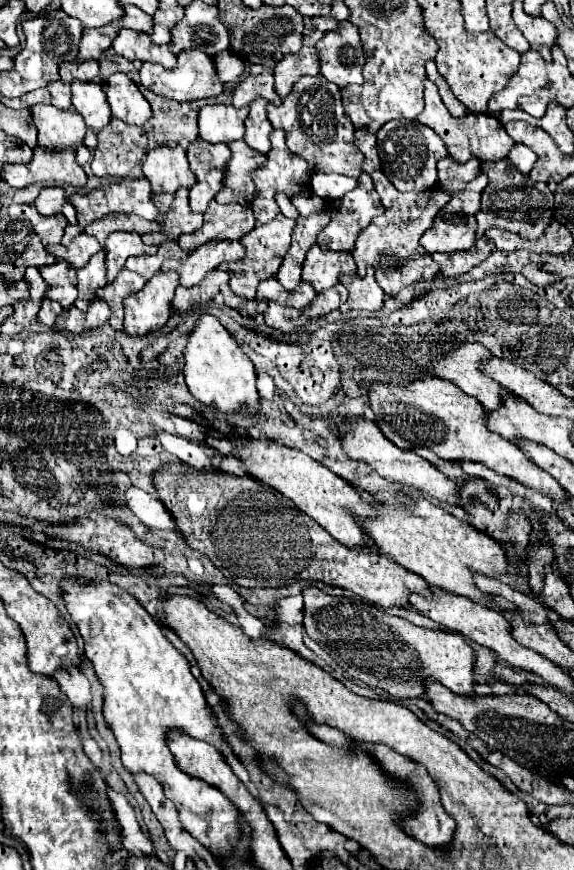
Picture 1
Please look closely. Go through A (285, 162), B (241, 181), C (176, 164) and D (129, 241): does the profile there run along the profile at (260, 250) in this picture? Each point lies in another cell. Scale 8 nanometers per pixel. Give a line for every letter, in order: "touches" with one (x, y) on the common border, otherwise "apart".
A: touches (268, 221)
B: apart
C: apart
D: apart

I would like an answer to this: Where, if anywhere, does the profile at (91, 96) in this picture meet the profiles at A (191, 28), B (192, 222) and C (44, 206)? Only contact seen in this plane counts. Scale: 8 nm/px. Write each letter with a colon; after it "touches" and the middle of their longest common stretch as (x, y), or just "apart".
A: apart
B: apart
C: apart

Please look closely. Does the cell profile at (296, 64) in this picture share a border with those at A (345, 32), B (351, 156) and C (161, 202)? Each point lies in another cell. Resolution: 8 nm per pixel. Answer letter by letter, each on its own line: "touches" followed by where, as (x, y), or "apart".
A: touches (317, 54)
B: touches (298, 80)
C: apart

